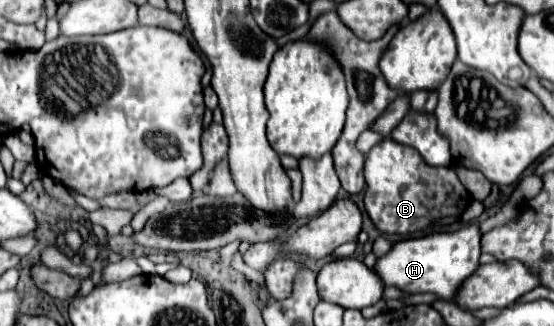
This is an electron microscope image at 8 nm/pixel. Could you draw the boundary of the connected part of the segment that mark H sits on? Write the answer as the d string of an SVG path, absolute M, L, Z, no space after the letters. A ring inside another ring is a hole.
M468 225L452 233L431 233L422 237L396 241L388 253L378 257L374 271L384 285L398 287L404 293L434 293L440 299L454 299L458 287L478 269L480 231Z

